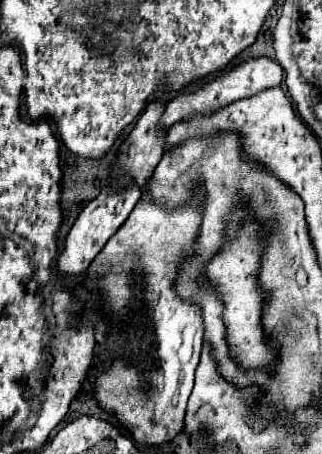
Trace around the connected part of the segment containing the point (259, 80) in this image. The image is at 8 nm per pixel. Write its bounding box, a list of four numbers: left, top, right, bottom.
[158,58,282,130]

